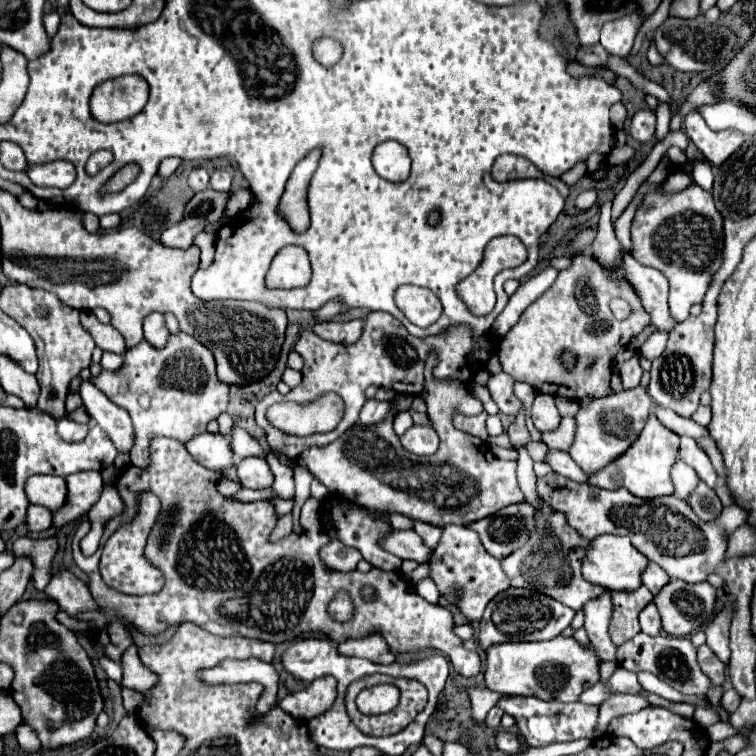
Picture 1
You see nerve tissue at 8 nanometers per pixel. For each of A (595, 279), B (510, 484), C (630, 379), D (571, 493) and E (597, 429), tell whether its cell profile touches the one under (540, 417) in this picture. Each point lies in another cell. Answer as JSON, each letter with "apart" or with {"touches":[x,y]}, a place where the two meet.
{"A":{"touches":[546,393]},"B":"apart","C":"apart","D":"apart","E":"apart"}

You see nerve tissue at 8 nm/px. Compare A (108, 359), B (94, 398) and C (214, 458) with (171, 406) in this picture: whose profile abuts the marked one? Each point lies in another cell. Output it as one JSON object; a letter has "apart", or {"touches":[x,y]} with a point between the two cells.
{"A":{"touches":[118,368]},"B":{"touches":[118,407]},"C":{"touches":[194,435]}}

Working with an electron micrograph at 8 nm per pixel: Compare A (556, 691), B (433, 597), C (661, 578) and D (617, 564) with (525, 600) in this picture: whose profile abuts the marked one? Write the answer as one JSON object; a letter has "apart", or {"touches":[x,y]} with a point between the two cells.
{"A":{"touches":[522,640]},"B":"apart","C":"apart","D":"apart"}

